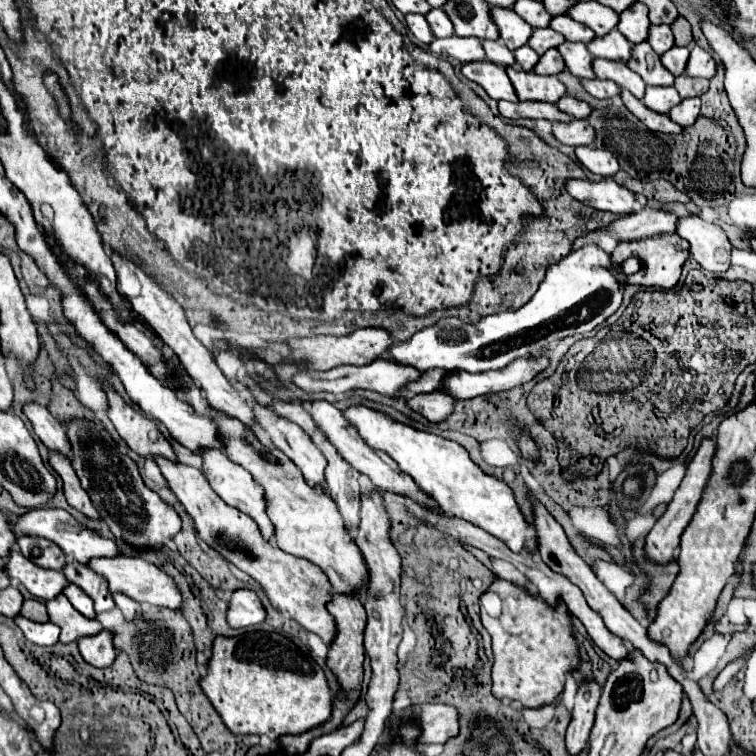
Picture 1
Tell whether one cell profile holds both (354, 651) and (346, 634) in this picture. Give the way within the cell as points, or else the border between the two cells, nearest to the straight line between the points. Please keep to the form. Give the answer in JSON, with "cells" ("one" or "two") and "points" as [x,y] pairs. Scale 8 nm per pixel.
{"cells":"one","points":[[351,643]]}

